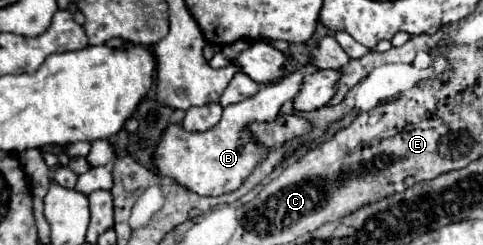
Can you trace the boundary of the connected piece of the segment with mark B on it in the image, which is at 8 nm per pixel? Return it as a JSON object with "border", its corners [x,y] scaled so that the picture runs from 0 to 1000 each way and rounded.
{"border":[[[634,257],[629,273],[588,306],[576,339],[538,347],[538,371],[497,420],[472,429],[460,461],[460,486],[451,510],[422,543],[389,543],[377,527],[377,510],[352,510],[335,543],[323,616],[319,616],[319,682],[335,722],[360,731],[364,747],[389,763],[402,788],[414,796],[464,796],[476,780],[489,780],[501,739],[526,698],[526,682],[538,665],[547,608],[530,592],[518,559],[518,543],[505,535],[505,510],[522,494],[563,494],[580,461],[580,437],[588,412],[605,404],[613,371],[621,371],[625,331],[634,306],[654,298],[658,273],[646,257]]]}

